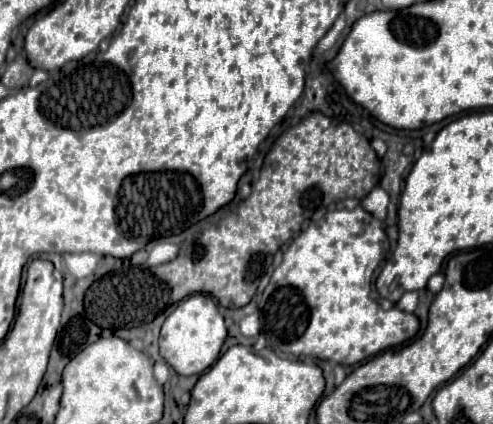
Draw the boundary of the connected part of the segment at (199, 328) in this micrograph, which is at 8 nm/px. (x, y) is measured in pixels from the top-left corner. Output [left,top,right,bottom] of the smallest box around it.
[159,294,227,376]

